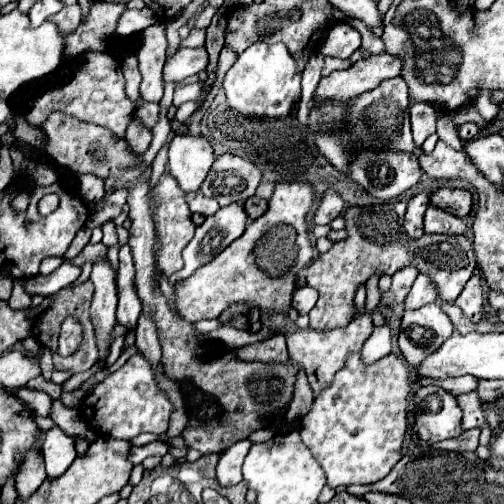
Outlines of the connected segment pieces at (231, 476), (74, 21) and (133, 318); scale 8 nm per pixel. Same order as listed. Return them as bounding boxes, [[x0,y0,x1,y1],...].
[[216,440,252,486],[50,4,80,36],[118,246,142,330]]

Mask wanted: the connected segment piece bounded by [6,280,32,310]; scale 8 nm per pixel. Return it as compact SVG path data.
M14 280L14 290L12 290L12 296L10 296L10 300L6 304L12 310L28 310L32 306L30 304L30 296L22 288L22 280Z

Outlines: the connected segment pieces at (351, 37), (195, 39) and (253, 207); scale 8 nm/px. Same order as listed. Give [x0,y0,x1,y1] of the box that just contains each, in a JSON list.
[[320,22,360,58],[178,30,204,48],[244,196,268,220]]

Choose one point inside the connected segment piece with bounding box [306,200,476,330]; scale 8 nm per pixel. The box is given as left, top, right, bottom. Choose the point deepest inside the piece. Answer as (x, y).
(375, 243)

